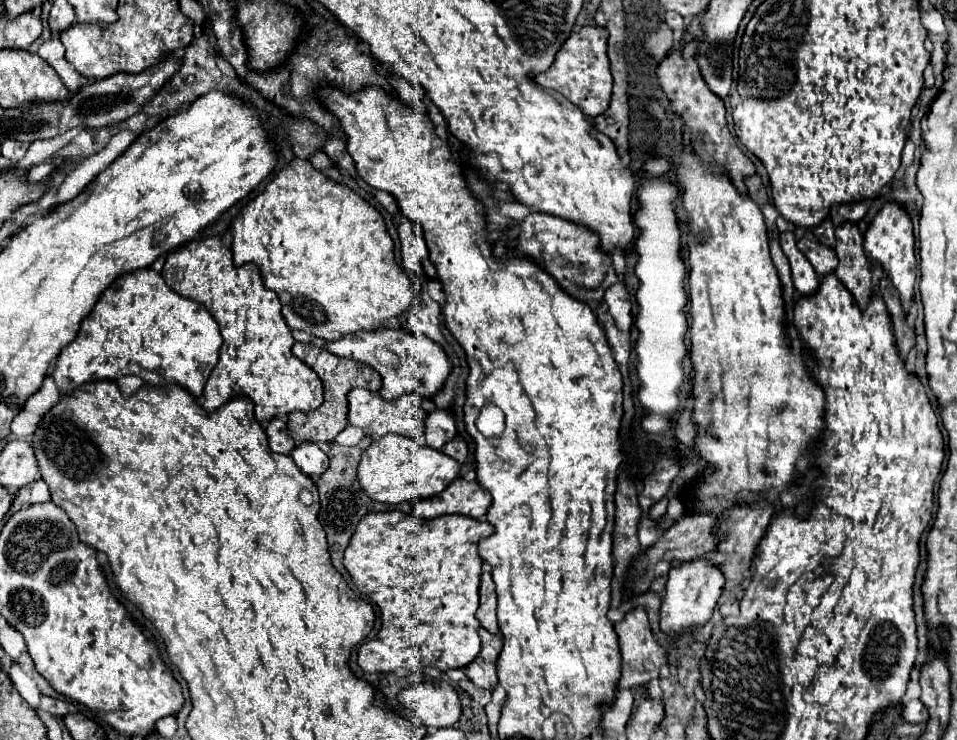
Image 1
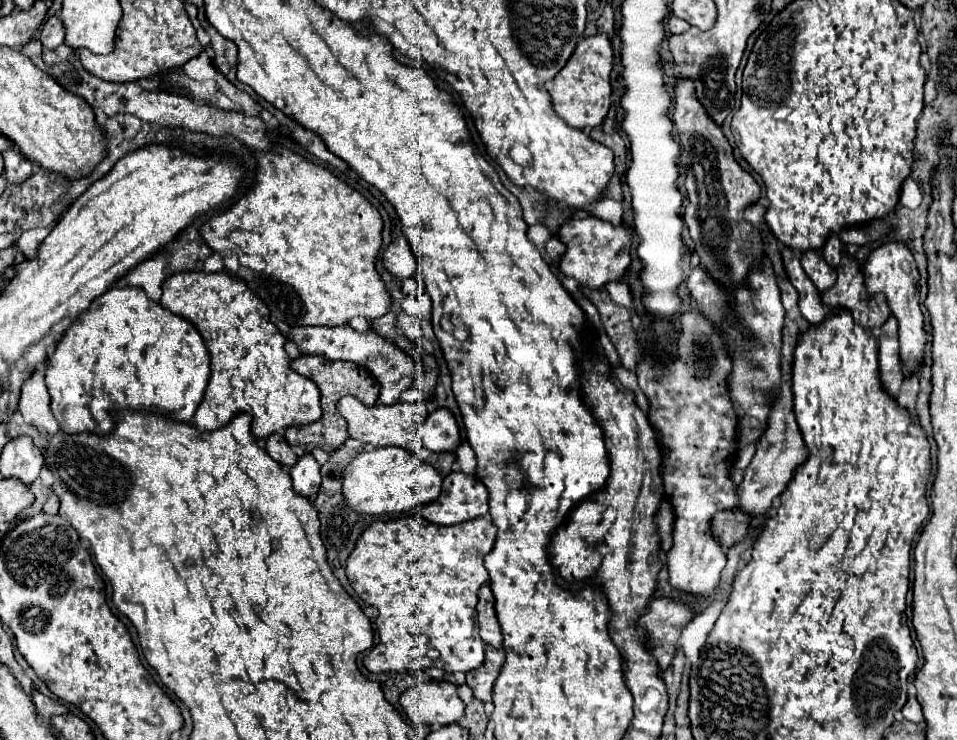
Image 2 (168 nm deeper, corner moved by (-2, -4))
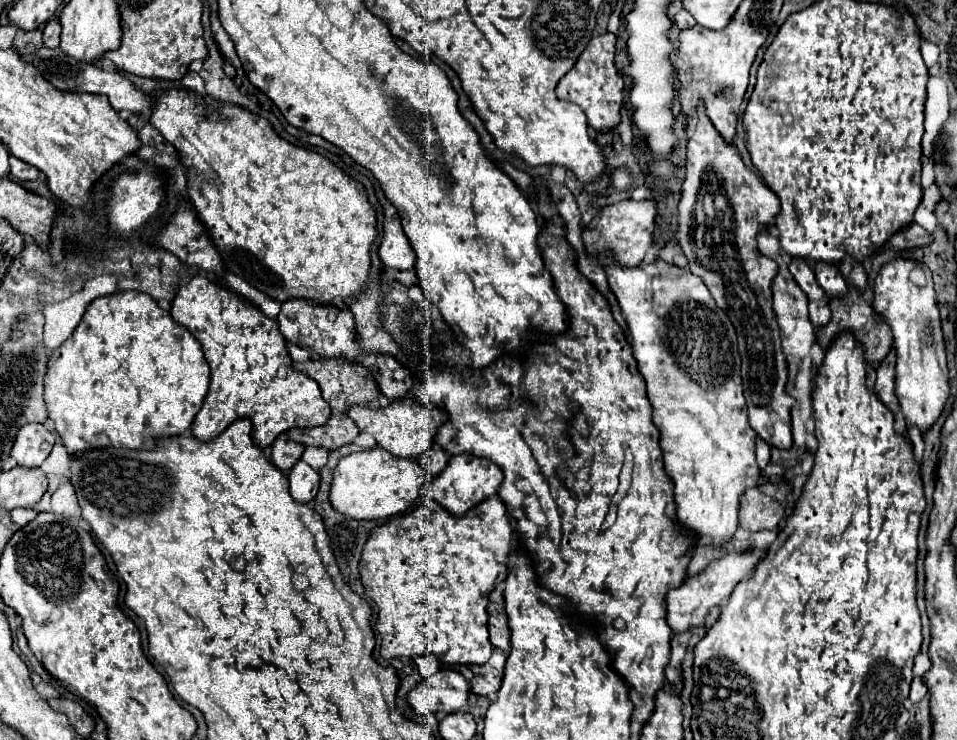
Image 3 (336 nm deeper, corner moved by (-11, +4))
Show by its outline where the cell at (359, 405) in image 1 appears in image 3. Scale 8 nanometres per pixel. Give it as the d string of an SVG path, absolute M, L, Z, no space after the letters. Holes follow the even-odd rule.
M412 398L394 400L386 408L378 410L352 404L348 408L348 416L358 424L362 432L370 432L380 448L390 450L394 456L406 456L406 458L418 458L420 454L424 454L432 446L438 428L448 420L448 414L438 406L424 406L414 402Z

